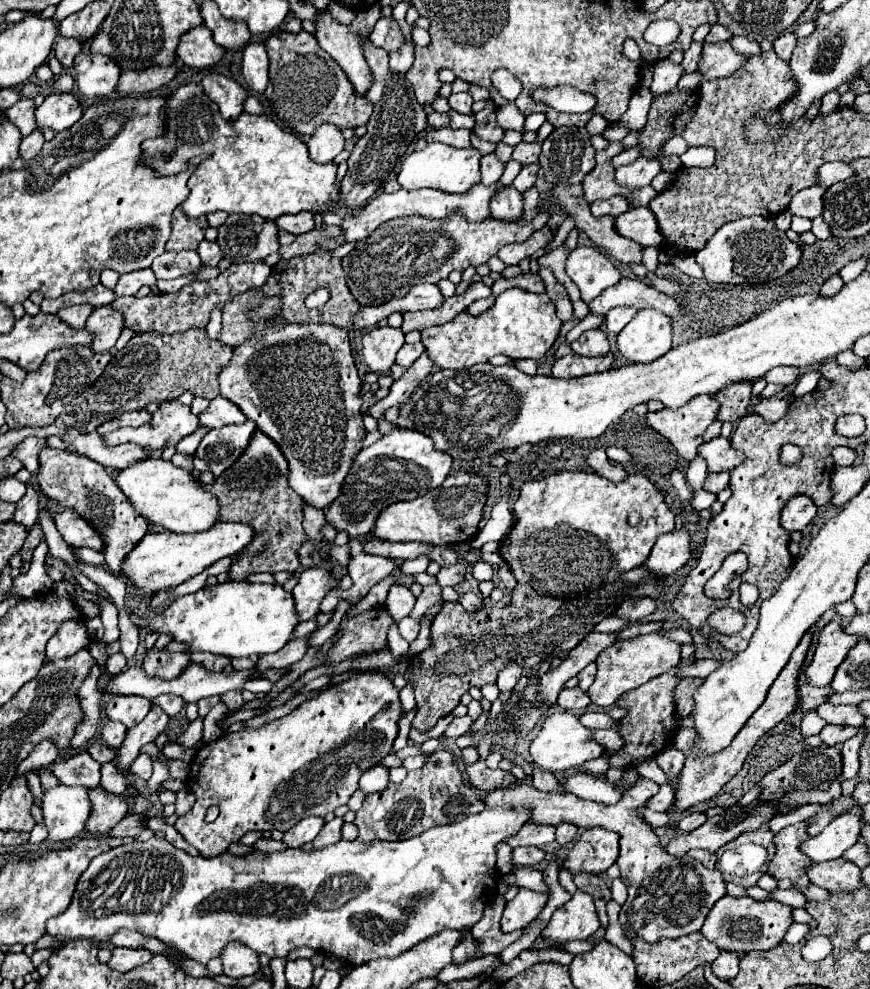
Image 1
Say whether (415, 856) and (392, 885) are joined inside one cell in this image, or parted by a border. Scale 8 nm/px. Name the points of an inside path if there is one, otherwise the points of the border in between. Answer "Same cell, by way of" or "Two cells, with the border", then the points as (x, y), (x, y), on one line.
Same cell, by way of (397, 865)

